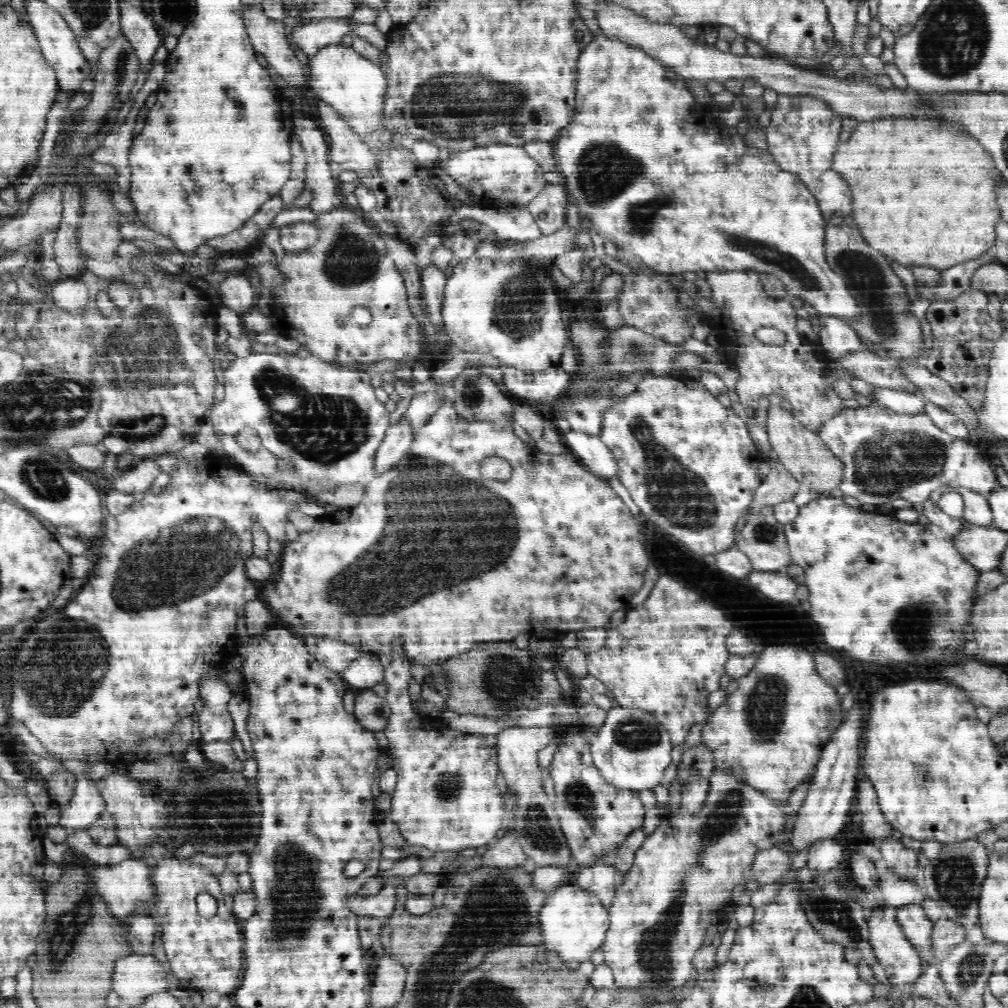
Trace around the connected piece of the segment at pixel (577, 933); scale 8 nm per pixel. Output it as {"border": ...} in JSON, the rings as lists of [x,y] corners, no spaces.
{"border":[[[577,884],[560,886],[556,892],[548,892],[546,904],[539,910],[539,930],[542,930],[544,936],[544,948],[560,954],[566,964],[587,961],[593,951],[601,948],[608,926],[608,909],[602,906],[594,893],[580,888]]]}

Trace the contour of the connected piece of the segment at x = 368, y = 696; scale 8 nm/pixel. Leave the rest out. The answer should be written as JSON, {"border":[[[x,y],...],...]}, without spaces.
{"border":[[[364,689],[355,696],[353,715],[366,730],[375,733],[388,726],[391,708],[386,697],[376,695],[371,689]]]}

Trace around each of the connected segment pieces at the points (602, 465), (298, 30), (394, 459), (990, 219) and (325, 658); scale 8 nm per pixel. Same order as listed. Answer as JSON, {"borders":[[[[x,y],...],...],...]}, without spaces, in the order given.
{"borders":[[[[572,430],[564,434],[564,442],[568,444],[572,455],[589,471],[606,478],[617,475],[616,459],[599,435]]],[[[352,16],[346,18],[326,18],[293,25],[290,42],[295,44],[302,54],[312,59],[318,50],[329,45],[341,44],[343,37],[351,34]]],[[[402,417],[397,424],[390,425],[374,457],[376,475],[392,470],[408,453],[414,437],[415,434],[405,418]]],[[[886,118],[886,120],[874,120],[874,122],[862,122],[858,126],[858,130],[852,134],[852,138],[846,144],[840,144],[838,150],[834,153],[833,170],[842,174],[846,178],[846,182],[852,188],[852,204],[854,204],[854,222],[860,226],[858,230],[862,232],[864,240],[872,247],[880,252],[884,252],[886,256],[894,258],[896,262],[900,262],[905,267],[927,266],[939,270],[966,262],[966,260],[974,260],[980,258],[982,254],[986,254],[986,250],[990,250],[990,246],[994,246],[996,242],[996,222],[1000,220],[1000,208],[998,208],[998,198],[994,194],[994,186],[998,186],[1000,178],[998,178],[998,170],[994,168],[994,160],[990,158],[990,154],[986,154],[986,150],[982,150],[980,142],[968,134],[962,134],[962,130],[954,130],[954,126],[946,126],[944,121],[926,122],[926,120],[910,120],[910,118]]],[[[304,638],[311,656],[314,656],[326,669],[334,672],[344,671],[350,663],[362,657],[357,645],[346,644],[334,638]]]]}

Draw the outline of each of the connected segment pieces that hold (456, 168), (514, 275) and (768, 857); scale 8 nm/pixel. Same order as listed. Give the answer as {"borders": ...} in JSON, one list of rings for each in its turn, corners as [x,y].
{"borders":[[[[490,144],[478,148],[456,152],[446,164],[449,176],[459,186],[469,190],[474,206],[506,210],[519,208],[528,209],[528,202],[534,200],[538,193],[547,186],[544,172],[540,165],[524,150],[522,146],[509,144]]],[[[475,253],[460,261],[447,278],[441,310],[445,332],[455,348],[492,354],[501,364],[526,372],[558,366],[569,336],[566,314],[562,314],[564,290],[550,278],[552,264],[481,260]]],[[[768,847],[766,850],[758,850],[754,854],[751,872],[760,885],[774,884],[787,874],[792,866],[793,857],[778,847]]]]}

